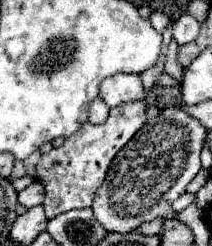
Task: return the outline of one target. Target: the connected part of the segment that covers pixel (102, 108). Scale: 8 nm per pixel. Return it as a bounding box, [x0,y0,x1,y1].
[89,98,109,124]

